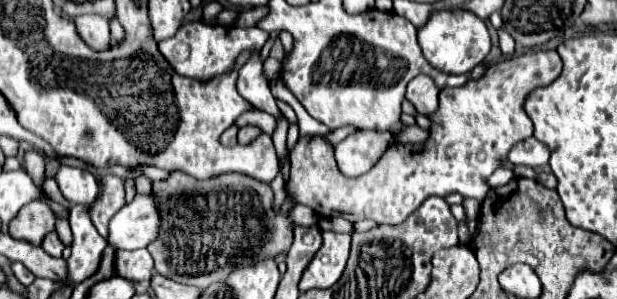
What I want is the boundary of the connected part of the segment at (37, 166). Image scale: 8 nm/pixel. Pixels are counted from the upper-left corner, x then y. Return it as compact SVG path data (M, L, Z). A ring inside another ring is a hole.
M30 149L30 151L26 151L24 153L24 159L22 159L22 169L34 179L34 183L38 185L38 187L42 187L42 183L44 183L44 155L40 153L40 151L36 151L36 149Z

